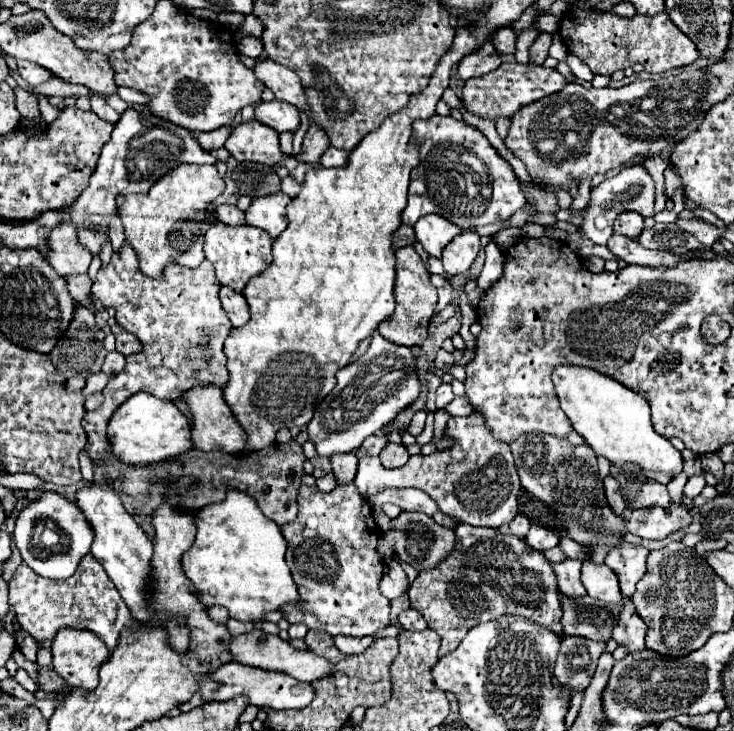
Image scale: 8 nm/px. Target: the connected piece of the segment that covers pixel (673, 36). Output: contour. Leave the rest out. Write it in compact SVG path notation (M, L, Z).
M570 8L560 20L560 34L568 52L576 54L594 74L612 76L616 70L626 70L640 62L648 72L660 74L670 68L680 68L692 64L700 52L694 48L694 42L688 36L682 36L666 12L656 16L632 16L622 18L612 12L602 10L584 10Z

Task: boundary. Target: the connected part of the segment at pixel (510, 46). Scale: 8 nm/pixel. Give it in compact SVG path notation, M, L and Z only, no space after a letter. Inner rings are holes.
M502 26L498 28L492 36L490 36L490 42L494 44L494 48L500 52L500 54L514 54L514 42L516 42L516 34L510 26Z

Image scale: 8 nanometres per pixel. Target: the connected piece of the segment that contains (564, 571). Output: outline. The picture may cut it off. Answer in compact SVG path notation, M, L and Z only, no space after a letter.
M566 558L562 562L550 562L550 566L554 568L554 574L558 578L558 588L562 590L562 594L566 594L570 598L586 594L586 590L582 588L582 582L580 582L580 568L582 568L580 560Z

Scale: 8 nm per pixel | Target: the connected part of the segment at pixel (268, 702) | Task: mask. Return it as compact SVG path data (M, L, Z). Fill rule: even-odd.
M240 662L222 664L218 670L200 676L198 678L198 692L202 694L202 698L206 702L212 702L212 700L224 702L224 700L232 700L234 696L246 696L250 700L250 704L260 706L260 708L274 708L274 710L306 708L314 698L314 690L308 682L300 682L288 674L268 672L268 670L246 666Z

